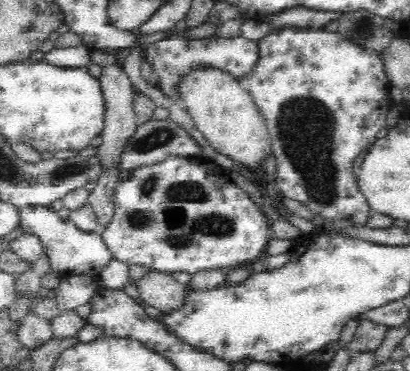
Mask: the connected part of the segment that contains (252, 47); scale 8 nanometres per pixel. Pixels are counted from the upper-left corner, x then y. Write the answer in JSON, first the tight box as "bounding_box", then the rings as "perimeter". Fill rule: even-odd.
{"bounding_box":[143,31,259,100],"perimeter":[[[172,31],[167,37],[144,47],[143,56],[151,64],[154,77],[161,91],[177,100],[177,86],[179,78],[189,71],[193,66],[206,64],[207,66],[217,66],[230,71],[231,74],[241,79],[250,75],[253,67],[259,62],[258,42],[245,39],[243,36],[234,38],[213,38],[185,39],[182,37],[183,31]]]}

